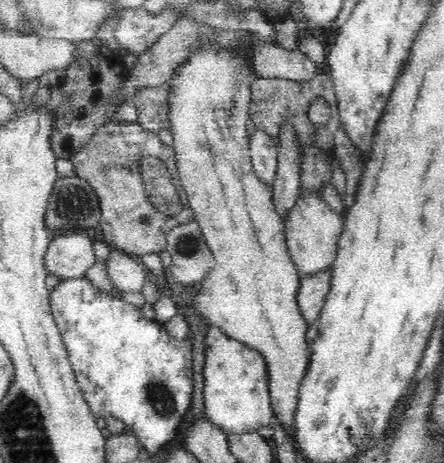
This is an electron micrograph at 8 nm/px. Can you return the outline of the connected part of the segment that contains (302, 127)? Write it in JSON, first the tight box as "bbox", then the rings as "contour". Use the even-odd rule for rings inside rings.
{"bbox":[248,72,341,149],"contour":[[[327,72],[303,82],[281,78],[258,78],[252,86],[252,104],[248,111],[251,127],[267,131],[275,142],[282,120],[289,119],[289,121],[293,121],[293,125],[297,129],[297,135],[299,135],[301,149],[308,143],[314,143],[321,149],[333,148],[335,132],[338,132],[341,125],[334,82]],[[317,98],[321,98],[323,102],[327,102],[327,106],[330,106],[329,124],[325,124],[325,126],[315,126],[309,121],[309,106]]]}

